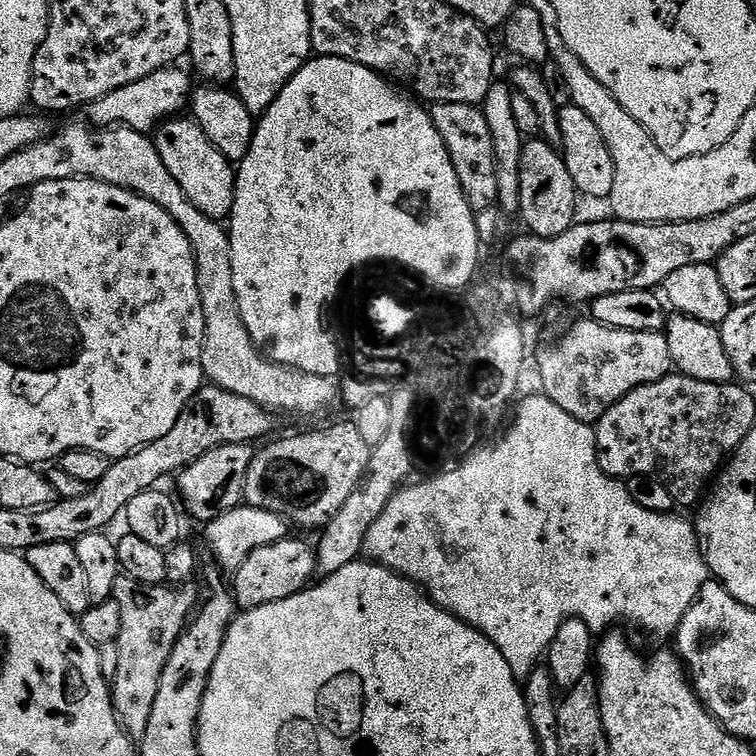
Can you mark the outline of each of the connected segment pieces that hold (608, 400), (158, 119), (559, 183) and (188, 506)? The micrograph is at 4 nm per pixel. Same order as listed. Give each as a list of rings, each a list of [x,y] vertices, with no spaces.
[[[585,318],[572,324],[553,344],[548,344],[536,356],[540,371],[540,388],[543,395],[562,406],[570,418],[595,425],[630,390],[658,382],[673,371],[670,346],[666,346],[663,332],[614,330],[602,326],[597,320]]]
[[[180,66],[160,68],[154,74],[142,78],[138,82],[130,82],[102,98],[98,98],[93,104],[87,105],[87,119],[93,125],[110,128],[123,126],[132,128],[135,132],[151,133],[160,127],[166,120],[179,117],[180,112],[189,107],[190,93],[193,91],[194,83]]]
[[[532,138],[525,143],[522,150],[522,190],[520,191],[520,211],[519,219],[524,219],[524,224],[529,233],[543,240],[558,238],[558,234],[566,234],[573,224],[577,223],[576,200],[578,193],[574,186],[574,178],[570,178],[570,170],[566,170],[564,157],[560,155],[557,145],[547,144],[542,138]]]
[[[227,444],[202,454],[202,458],[186,465],[178,473],[178,480],[180,480],[178,496],[185,513],[191,519],[193,516],[196,520],[207,522],[245,503],[244,487],[253,455],[252,444]]]

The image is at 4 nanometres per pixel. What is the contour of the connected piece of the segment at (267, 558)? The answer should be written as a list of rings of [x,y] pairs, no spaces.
[[[295,538],[279,540],[270,546],[254,550],[254,554],[250,554],[250,558],[246,558],[246,562],[242,562],[236,569],[236,603],[241,609],[247,610],[290,598],[309,587],[316,575],[316,550],[311,543],[308,545],[306,541]]]

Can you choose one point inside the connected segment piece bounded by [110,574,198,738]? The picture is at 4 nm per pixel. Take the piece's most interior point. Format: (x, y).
(154, 616)

